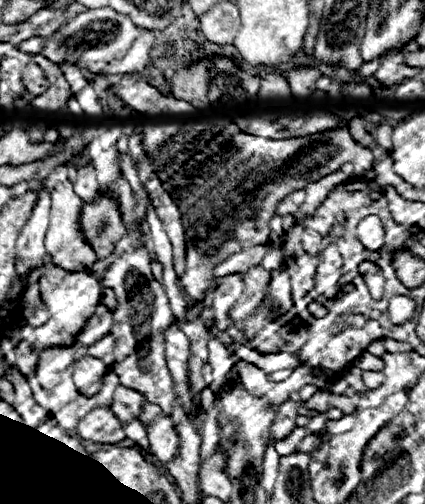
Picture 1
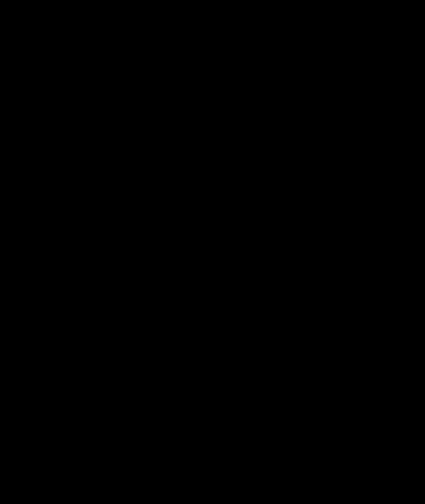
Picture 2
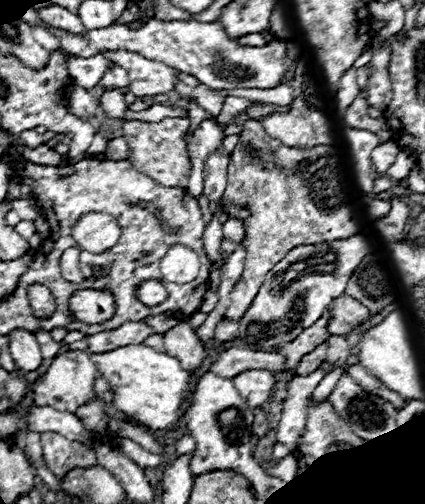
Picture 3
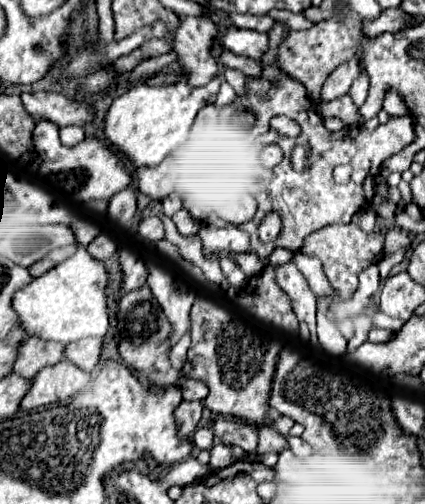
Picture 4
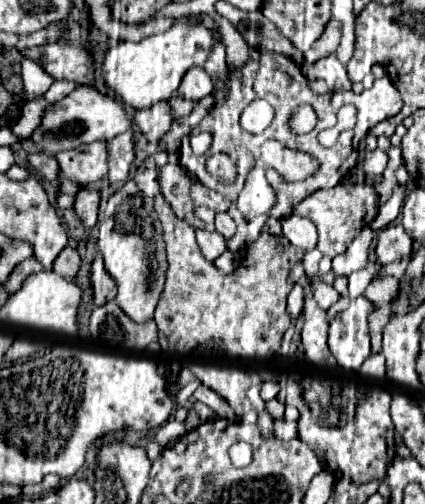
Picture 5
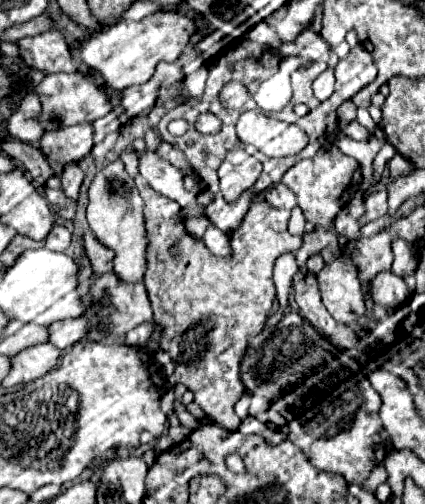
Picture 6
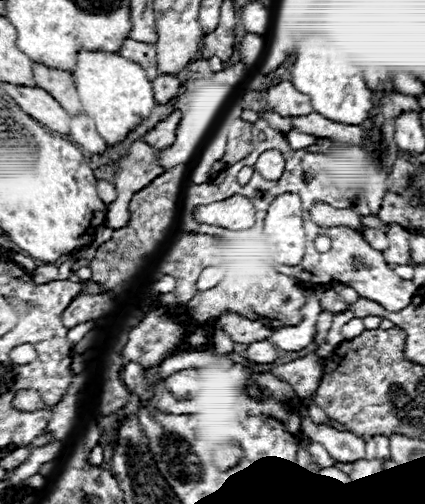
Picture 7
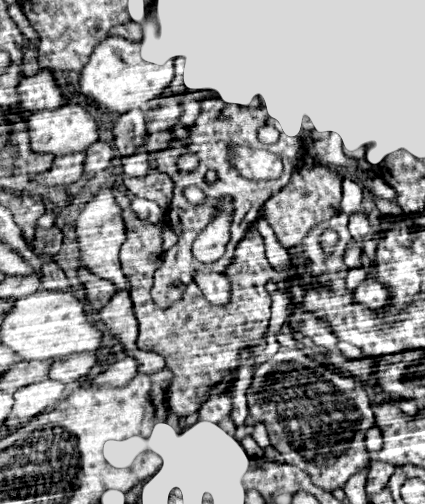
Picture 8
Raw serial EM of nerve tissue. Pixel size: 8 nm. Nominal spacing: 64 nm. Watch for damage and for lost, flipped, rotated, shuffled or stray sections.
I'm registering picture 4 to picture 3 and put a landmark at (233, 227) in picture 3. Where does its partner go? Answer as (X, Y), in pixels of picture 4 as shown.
(234, 269)

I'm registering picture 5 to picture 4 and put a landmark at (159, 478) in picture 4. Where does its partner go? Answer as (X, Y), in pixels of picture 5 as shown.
(136, 438)

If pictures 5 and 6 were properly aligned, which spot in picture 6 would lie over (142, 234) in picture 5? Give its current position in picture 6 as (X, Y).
(125, 211)

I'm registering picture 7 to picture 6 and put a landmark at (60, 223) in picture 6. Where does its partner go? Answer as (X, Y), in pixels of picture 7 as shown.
(178, 79)

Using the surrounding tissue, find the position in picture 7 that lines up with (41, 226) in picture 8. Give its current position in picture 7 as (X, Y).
(213, 67)

